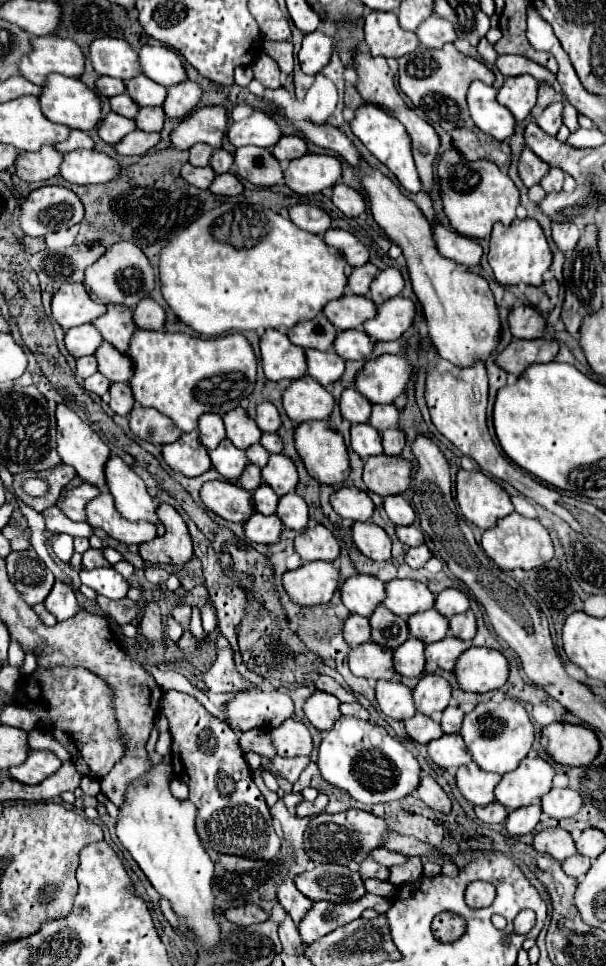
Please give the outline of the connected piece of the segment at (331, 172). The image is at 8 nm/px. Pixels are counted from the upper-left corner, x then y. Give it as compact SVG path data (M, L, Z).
M307 153L301 159L293 159L285 169L285 183L299 195L321 193L333 187L341 177L341 163L331 155Z

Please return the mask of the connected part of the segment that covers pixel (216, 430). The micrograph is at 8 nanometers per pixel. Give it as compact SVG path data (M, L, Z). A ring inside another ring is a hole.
M205 413L199 417L199 437L207 449L215 449L225 439L225 425L221 415Z

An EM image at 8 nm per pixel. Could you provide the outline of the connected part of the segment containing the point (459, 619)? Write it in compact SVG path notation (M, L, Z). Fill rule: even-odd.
M469 609L469 611L465 611L465 613L457 615L457 617L451 617L449 627L451 627L451 631L449 631L451 635L461 637L463 641L471 641L475 637L475 633L477 633L477 621L475 621L473 611Z

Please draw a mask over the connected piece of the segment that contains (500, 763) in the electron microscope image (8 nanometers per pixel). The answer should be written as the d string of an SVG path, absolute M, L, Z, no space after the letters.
M505 699L501 703L479 703L471 713L465 715L461 737L465 739L465 745L469 747L473 761L483 771L493 773L509 773L517 769L517 765L527 757L531 751L533 739L535 739L535 727L525 711L525 707L515 699Z

